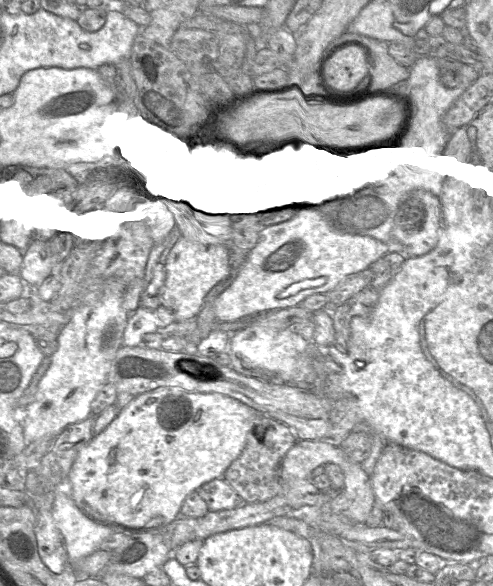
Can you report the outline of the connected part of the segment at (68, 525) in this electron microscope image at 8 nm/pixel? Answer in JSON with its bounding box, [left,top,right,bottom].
[52,493,118,565]

